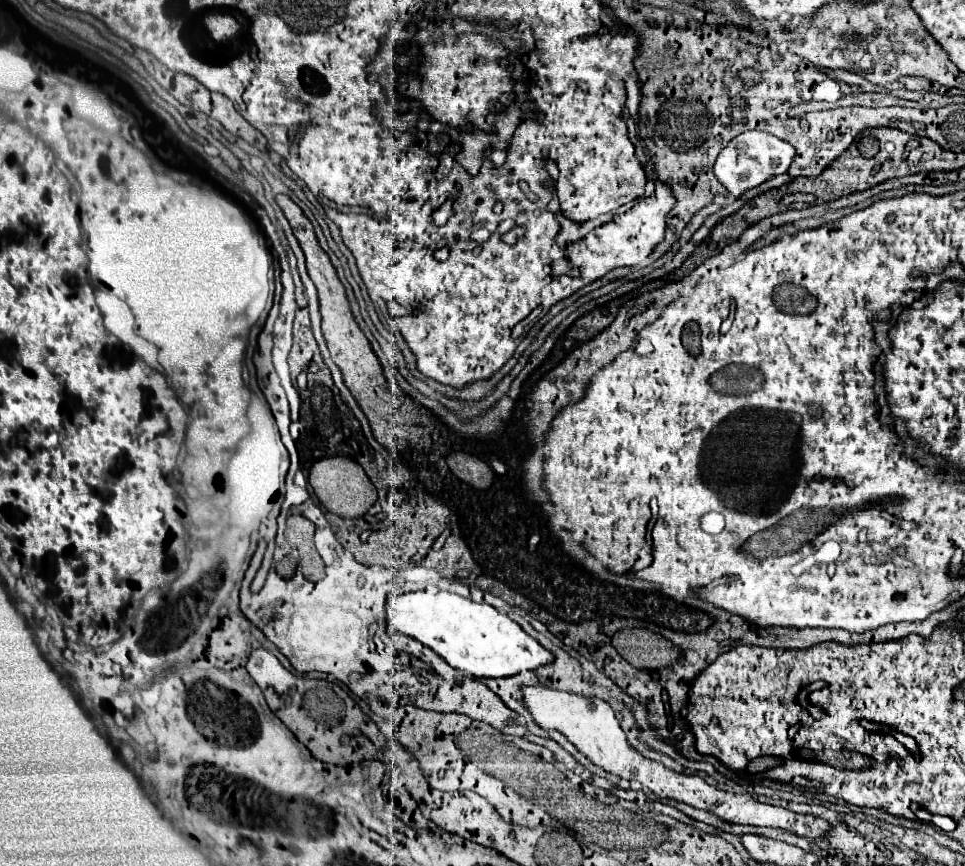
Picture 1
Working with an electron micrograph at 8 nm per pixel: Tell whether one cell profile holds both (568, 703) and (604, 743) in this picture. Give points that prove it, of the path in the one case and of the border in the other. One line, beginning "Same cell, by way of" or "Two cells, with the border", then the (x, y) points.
Same cell, by way of (588, 724)

